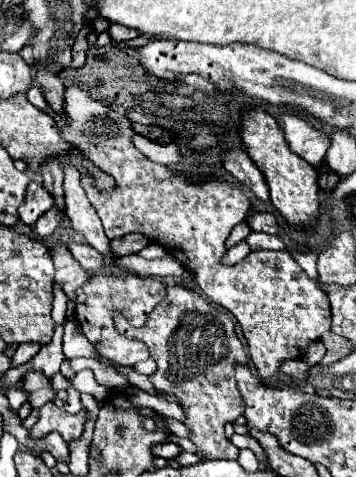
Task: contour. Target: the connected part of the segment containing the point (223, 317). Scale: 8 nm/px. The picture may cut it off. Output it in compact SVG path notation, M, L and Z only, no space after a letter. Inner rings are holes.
M170 286L166 298L150 312L142 328L128 324L120 312L114 312L114 324L122 336L140 340L150 348L150 356L158 364L158 370L150 380L156 390L178 396L188 418L186 426L194 432L190 440L198 450L208 454L212 460L236 460L238 448L234 448L234 444L224 436L224 424L234 422L244 414L242 394L234 378L234 362L248 366L248 356L234 332L230 314L190 288Z

